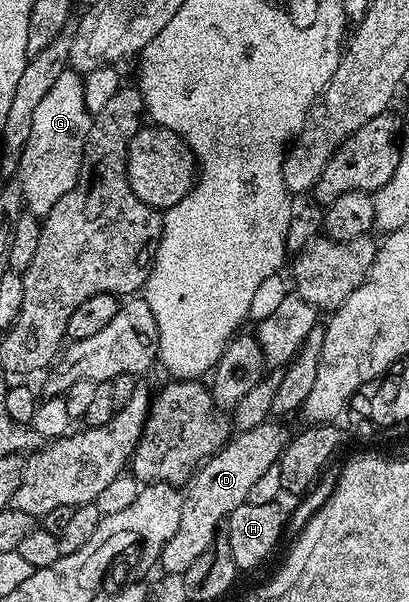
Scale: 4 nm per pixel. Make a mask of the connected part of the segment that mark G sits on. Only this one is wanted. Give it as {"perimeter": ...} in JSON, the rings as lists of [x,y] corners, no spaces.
{"perimeter":[[[67,68],[54,81],[41,104],[34,109],[30,129],[25,134],[17,180],[21,184],[26,209],[45,216],[79,182],[83,149],[91,127],[92,111],[87,111],[87,94],[83,91],[84,75]]]}

